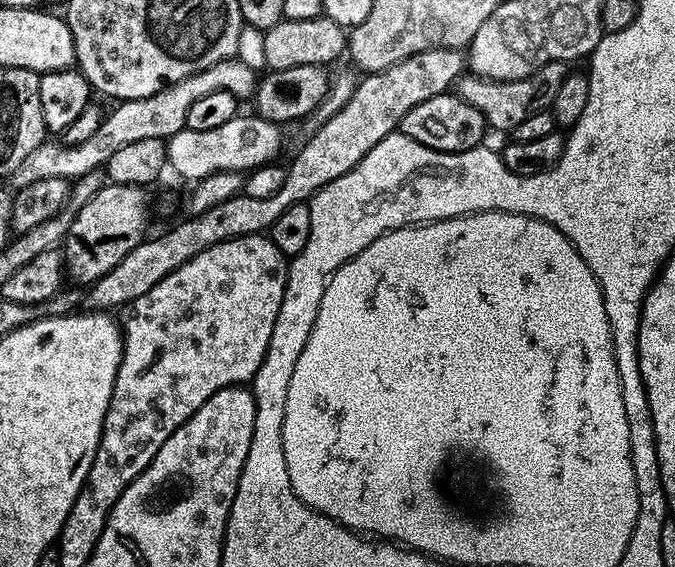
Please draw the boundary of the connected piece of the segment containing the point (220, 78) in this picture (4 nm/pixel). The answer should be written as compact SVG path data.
M233 58L223 60L182 82L172 85L171 88L163 88L158 94L150 94L150 98L141 100L122 100L115 105L113 112L109 111L104 121L98 126L98 130L86 142L67 145L63 142L51 144L45 142L39 144L22 162L17 172L12 173L11 183L23 186L30 182L38 182L42 178L54 178L57 181L71 181L73 178L84 175L94 169L107 165L110 154L119 150L121 146L127 146L129 142L142 142L142 138L158 138L167 141L169 136L178 134L184 129L186 122L186 110L211 92L229 92L238 98L251 97L255 93L258 83L258 72L250 66L244 65L240 59Z

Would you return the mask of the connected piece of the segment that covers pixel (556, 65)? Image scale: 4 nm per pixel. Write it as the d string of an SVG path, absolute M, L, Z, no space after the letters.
M555 60L525 80L488 80L485 76L464 74L458 81L458 95L485 116L489 129L511 133L519 124L526 122L530 114L551 109L555 95L569 73L570 68L565 61Z

